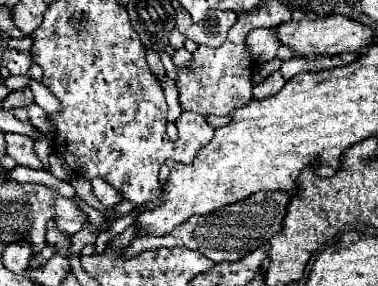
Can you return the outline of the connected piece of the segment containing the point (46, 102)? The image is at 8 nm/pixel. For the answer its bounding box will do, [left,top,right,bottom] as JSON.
[29,79,61,115]

